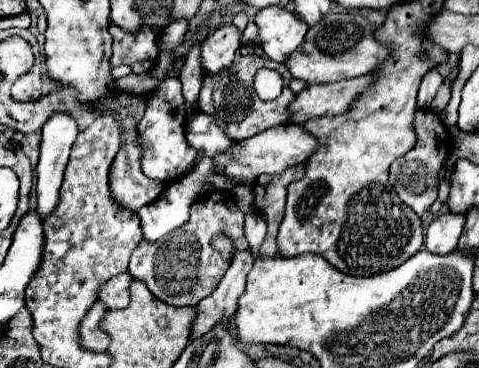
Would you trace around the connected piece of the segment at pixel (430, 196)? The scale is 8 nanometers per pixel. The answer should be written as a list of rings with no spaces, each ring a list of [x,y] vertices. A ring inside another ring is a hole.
[[[418,109],[414,115],[414,133],[416,133],[416,145],[402,157],[394,159],[390,165],[390,185],[398,193],[404,205],[408,205],[416,215],[422,215],[430,209],[438,195],[438,171],[448,155],[448,135],[444,123],[438,119],[438,115],[430,109]]]

